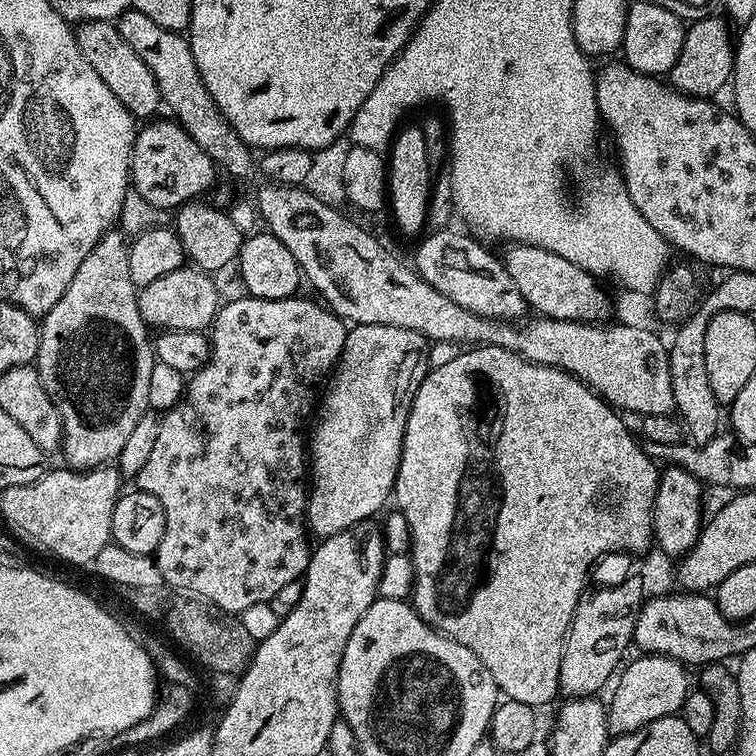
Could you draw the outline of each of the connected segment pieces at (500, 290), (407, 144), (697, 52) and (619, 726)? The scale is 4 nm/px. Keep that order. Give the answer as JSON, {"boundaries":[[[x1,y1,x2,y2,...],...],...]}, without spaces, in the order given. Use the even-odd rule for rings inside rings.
{"boundaries":[[[448,230,432,231,419,241,421,244,416,248,414,268,426,283,438,290,438,294,446,294,450,302,458,302,458,306,462,306,462,310,470,310,470,314,491,320,515,322,529,311,528,303,522,294,518,294,518,286,514,286,514,278,510,278,503,259,499,255,495,256,490,249,483,248,488,246,475,235,444,232]],[[404,126,397,131,386,156,386,171,388,173,386,204,389,209,392,207,393,222,406,235,419,237,429,223,429,197,432,195,434,179,433,167,426,158,426,138,423,127]],[[720,14,691,21,684,33,682,54,678,54,678,62,674,62,670,73,671,87,697,98,712,98,717,95,715,92,720,92,723,88,725,91,729,87,732,66,736,62,734,32,732,36,731,30,733,31,729,21]],[[640,654,637,657,637,660,629,659,619,669,611,689,612,701,606,704,608,731,613,737,630,734,650,722,658,722,658,718,677,715,683,709,690,691,689,669,680,661,651,654]]]}

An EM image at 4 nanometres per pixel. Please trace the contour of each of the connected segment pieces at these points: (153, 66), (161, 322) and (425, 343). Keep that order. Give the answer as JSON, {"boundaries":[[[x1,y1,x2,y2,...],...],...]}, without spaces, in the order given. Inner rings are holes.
{"boundaries":[[[129,7,128,11,117,16,115,21,118,34,130,45,130,50,142,58,152,71,160,91,160,99,165,109,169,108,177,124,180,124,202,150,212,159,217,169,229,172,232,176,248,176,252,172,253,149,230,126,228,119,220,113,218,106,206,90,200,77,194,54,188,45,187,35,171,32,151,18,146,18,137,8]],[[185,266,170,274,162,274,150,286,139,289,136,293,138,310,144,323,156,330,194,330,207,329,216,319,221,307,220,292,211,275,201,272,195,266]],[[357,324,349,327,344,349,327,385,328,393,326,388,310,432,310,491,307,493,306,528,313,537,323,538,346,532,355,524,371,521,375,512,385,511,384,503,387,500,389,503,396,487,406,418,418,394,418,386,430,371,429,347,429,340,422,334,402,330,402,326]]]}

